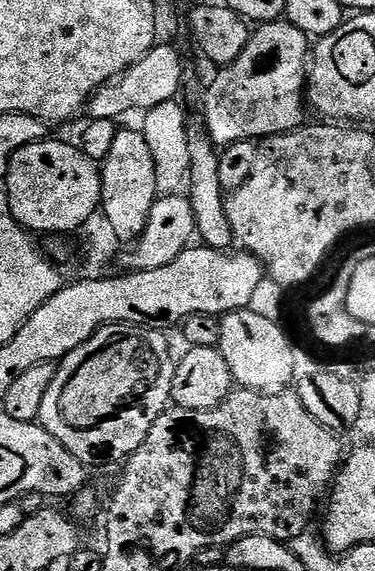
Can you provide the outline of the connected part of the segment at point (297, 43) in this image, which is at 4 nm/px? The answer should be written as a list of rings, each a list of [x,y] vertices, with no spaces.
[[[287,18],[259,25],[249,35],[240,57],[232,64],[221,67],[204,96],[203,127],[209,140],[216,146],[227,146],[238,140],[259,141],[266,136],[292,132],[305,123],[306,69],[310,63],[310,37]]]

